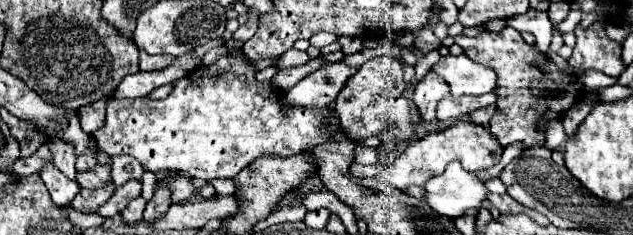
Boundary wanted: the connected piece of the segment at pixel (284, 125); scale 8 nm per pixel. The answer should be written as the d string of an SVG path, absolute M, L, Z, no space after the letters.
M224 54L216 64L212 66L200 66L198 70L194 70L192 74L188 74L186 78L178 80L170 92L168 98L164 100L150 100L150 98L134 98L134 100L122 100L122 102L116 102L114 98L106 104L106 122L104 126L100 126L92 138L96 142L96 146L100 150L104 150L108 156L122 156L122 154L128 154L132 158L136 158L144 170L150 170L150 172L160 172L160 170L180 170L184 174L190 174L194 178L202 178L206 182L214 180L214 178L232 178L236 176L242 168L246 168L254 158L258 156L264 156L264 154L278 154L278 156L292 156L292 154L300 154L304 150L310 150L314 148L316 144L322 144L326 140L330 140L330 132L324 130L324 118L330 114L328 108L322 108L322 110L288 110L288 114L284 116L282 114L282 100L278 98L278 94L272 90L270 82L266 84L260 84L256 82L254 78L256 70L252 66L250 60L242 60L242 58L236 58L236 56L230 56L230 54Z

